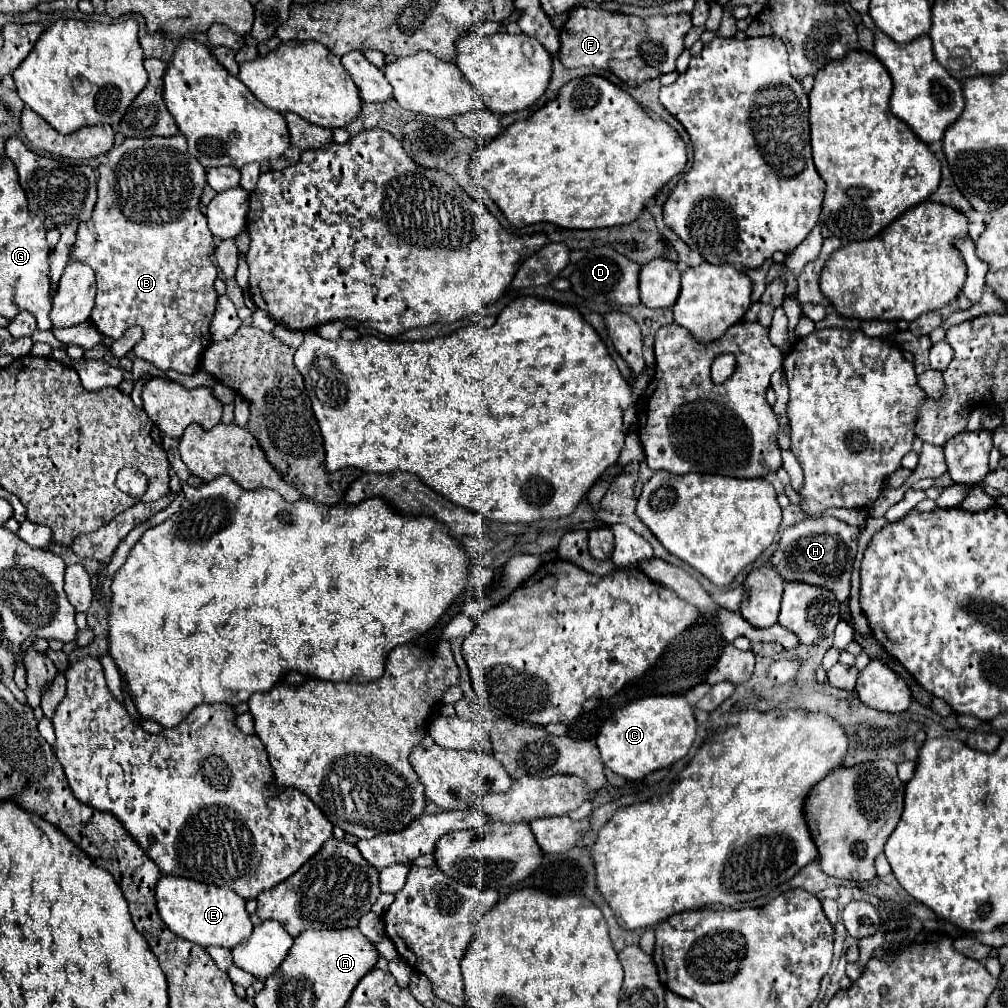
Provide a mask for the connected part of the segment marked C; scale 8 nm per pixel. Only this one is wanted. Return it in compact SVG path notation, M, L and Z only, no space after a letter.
M644 696L636 698L608 718L596 736L604 766L626 780L642 780L658 768L672 766L684 758L696 738L694 708L684 696Z

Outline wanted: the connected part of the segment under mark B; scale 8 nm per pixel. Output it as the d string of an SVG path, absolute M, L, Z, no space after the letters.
M182 134L178 136L170 136L170 138L126 138L124 144L114 146L108 154L108 164L100 164L98 166L98 200L92 212L92 218L88 222L80 222L78 230L76 230L76 242L70 246L70 260L74 262L86 262L94 274L96 274L96 298L94 298L94 308L90 314L90 320L94 324L94 328L104 334L110 336L112 340L118 340L128 328L132 326L140 326L144 330L142 340L132 348L134 356L152 362L158 370L176 370L180 374L194 374L200 370L200 362L204 356L204 350L212 344L210 338L210 322L216 310L216 302L218 302L218 294L214 290L214 280L218 276L218 270L212 262L212 252L214 252L214 242L212 242L212 234L208 230L206 218L200 212L200 196L206 184L206 170L204 166L188 152L186 148L186 138Z

